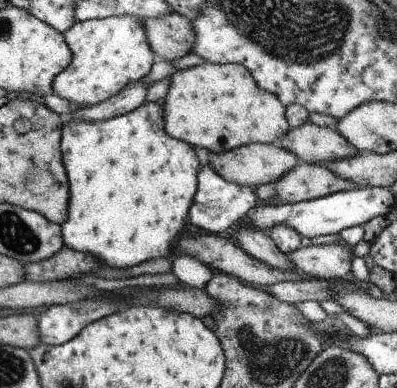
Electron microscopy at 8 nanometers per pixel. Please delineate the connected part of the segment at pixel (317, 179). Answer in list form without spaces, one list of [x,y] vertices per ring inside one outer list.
[[[300,162],[294,170],[274,183],[278,185],[278,195],[274,198],[281,199],[282,204],[312,201],[339,191],[360,187],[334,173],[324,164],[306,162]]]

